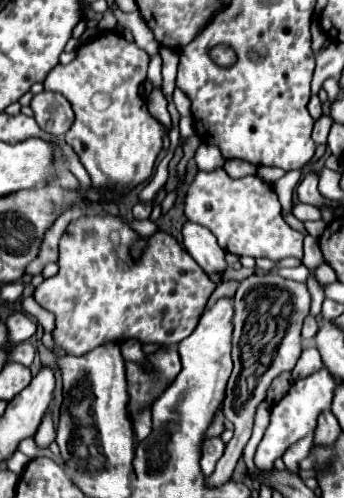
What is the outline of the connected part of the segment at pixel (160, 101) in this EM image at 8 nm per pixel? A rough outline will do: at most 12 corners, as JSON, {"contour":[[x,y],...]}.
{"contour":[[160,89],[147,97],[150,114],[171,130],[168,101]]}

